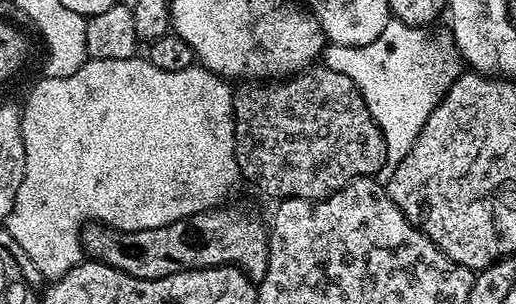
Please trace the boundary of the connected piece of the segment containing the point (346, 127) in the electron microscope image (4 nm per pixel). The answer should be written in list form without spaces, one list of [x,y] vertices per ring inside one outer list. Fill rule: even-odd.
[[[312,64],[282,80],[247,80],[234,87],[235,155],[237,168],[263,194],[274,200],[310,198],[318,200],[345,188],[354,178],[378,175],[385,164],[385,140],[373,120],[361,92],[341,72]]]

